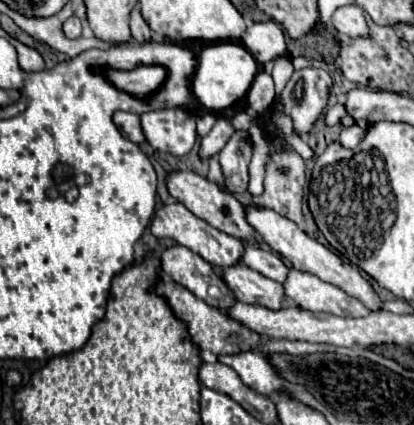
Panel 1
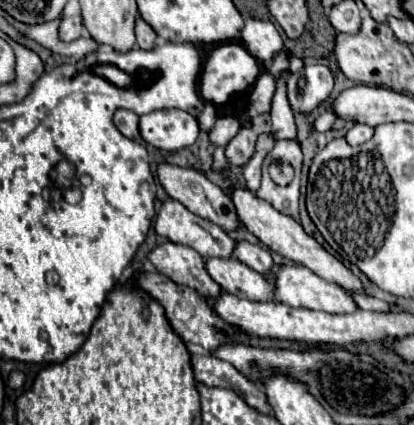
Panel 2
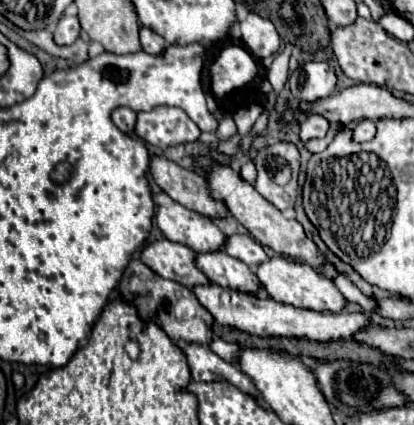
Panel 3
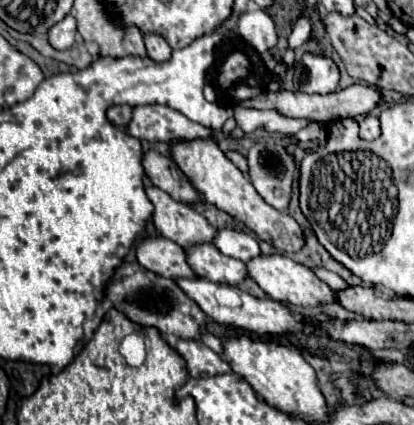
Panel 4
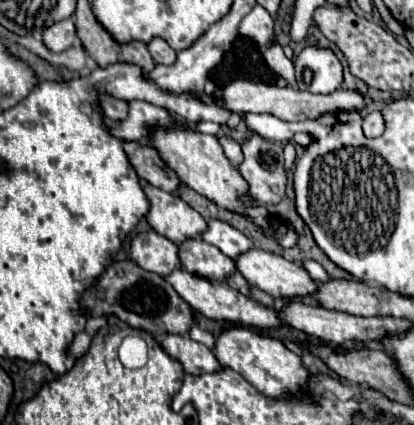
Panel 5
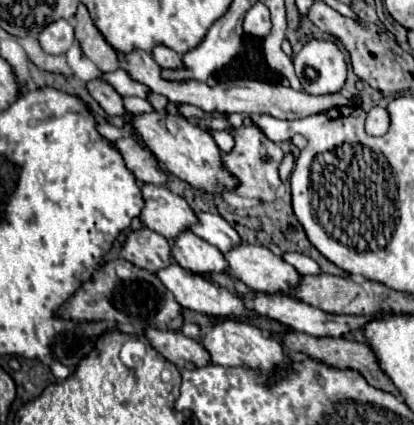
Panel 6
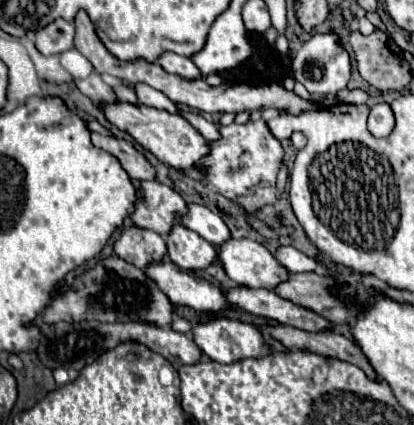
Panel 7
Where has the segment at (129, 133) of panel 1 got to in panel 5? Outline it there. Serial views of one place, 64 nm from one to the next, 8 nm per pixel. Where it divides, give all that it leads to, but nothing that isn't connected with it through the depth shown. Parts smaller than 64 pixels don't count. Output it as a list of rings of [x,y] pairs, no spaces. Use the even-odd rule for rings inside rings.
[[[100,96],[100,106],[102,106],[104,114],[114,122],[120,122],[128,116],[128,102],[116,100],[112,96]]]

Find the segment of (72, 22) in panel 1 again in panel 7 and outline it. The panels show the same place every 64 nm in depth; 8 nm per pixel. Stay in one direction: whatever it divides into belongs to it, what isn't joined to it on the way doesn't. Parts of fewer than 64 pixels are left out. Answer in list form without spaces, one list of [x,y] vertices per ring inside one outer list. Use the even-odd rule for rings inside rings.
[[[62,18],[50,22],[48,26],[36,32],[36,48],[46,56],[70,50],[74,46],[72,42],[74,42],[74,26]]]

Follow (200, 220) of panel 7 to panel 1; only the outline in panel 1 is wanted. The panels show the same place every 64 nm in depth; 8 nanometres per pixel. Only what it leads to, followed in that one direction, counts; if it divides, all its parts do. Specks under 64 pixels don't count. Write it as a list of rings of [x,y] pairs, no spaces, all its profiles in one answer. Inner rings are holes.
[[[246,246],[246,252],[242,256],[242,262],[256,272],[264,274],[266,278],[272,278],[276,282],[284,282],[288,276],[288,266],[270,250],[262,250],[256,246]]]

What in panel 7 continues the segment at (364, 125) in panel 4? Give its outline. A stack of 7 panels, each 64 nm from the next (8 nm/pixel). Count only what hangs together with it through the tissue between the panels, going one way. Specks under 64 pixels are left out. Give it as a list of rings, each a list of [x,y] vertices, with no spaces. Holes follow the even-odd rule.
[[[376,104],[370,108],[370,118],[368,118],[368,130],[376,138],[384,138],[392,132],[394,128],[394,116],[392,108],[388,104]]]

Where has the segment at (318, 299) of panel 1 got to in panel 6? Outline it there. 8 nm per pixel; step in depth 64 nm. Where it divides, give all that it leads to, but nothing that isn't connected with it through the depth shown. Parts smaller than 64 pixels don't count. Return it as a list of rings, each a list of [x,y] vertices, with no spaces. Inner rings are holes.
[[[242,244],[240,248],[228,252],[226,260],[230,262],[230,272],[258,292],[286,294],[302,280],[294,266],[264,246]]]

